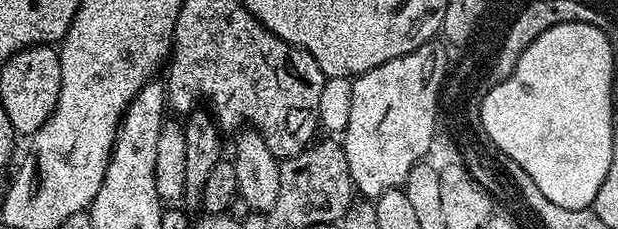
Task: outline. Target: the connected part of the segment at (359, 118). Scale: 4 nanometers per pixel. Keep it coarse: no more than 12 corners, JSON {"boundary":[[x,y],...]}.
{"boundary":[[446,51],[351,82],[340,142],[373,201],[429,156]]}

